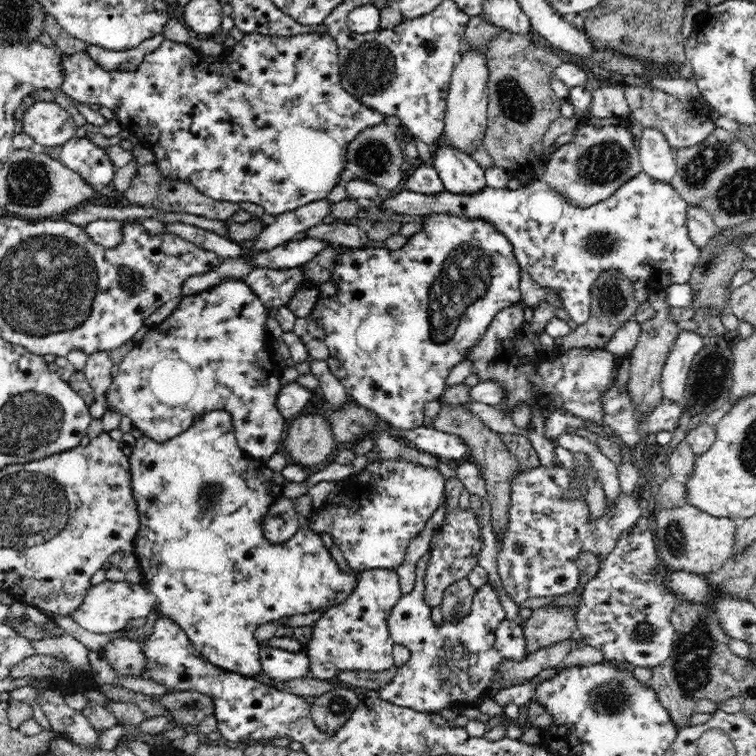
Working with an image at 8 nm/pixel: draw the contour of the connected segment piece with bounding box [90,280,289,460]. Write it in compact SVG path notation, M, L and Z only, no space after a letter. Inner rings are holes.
M227 280L200 294L184 297L169 318L158 326L149 327L148 332L146 332L141 341L137 342L135 347L124 356L120 361L118 374L113 377L110 388L105 394L105 398L97 399L97 405L93 405L93 407L90 408L91 413L97 417L101 417L100 414L103 414L106 409L118 411L118 413L123 416L131 418L133 426L141 430L148 438L156 442L166 442L166 440L177 437L178 434L182 434L183 431L188 430L188 428L194 424L194 421L198 420L198 418L206 414L206 412L225 410L231 414L236 441L238 441L238 445L240 445L242 451L247 455L250 455L252 458L265 460L269 456L280 452L289 420L282 416L282 413L278 411L278 407L276 406L278 392L280 392L283 386L280 384L280 368L276 368L274 362L272 362L272 358L276 352L271 347L271 341L266 330L266 321L269 316L269 310L263 305L263 302L258 296L256 296L252 288L243 280Z

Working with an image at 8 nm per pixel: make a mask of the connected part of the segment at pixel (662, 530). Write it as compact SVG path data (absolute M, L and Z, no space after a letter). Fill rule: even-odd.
M682 505L673 509L657 508L656 515L651 517L651 523L656 530L654 543L659 561L674 571L686 571L698 575L712 574L720 570L724 566L724 562L734 556L737 526L734 525L733 521L730 518L714 517L692 505Z

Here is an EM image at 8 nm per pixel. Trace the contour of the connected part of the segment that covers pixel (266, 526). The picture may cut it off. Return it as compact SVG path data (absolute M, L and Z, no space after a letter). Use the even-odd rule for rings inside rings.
M277 498L263 519L263 534L271 544L282 544L303 531L305 518L300 516L292 499Z

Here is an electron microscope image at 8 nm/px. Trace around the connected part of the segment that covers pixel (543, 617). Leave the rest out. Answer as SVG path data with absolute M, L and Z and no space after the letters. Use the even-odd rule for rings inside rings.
M549 606L533 610L530 617L524 620L525 623L521 624L527 655L577 635L576 620L571 606Z

